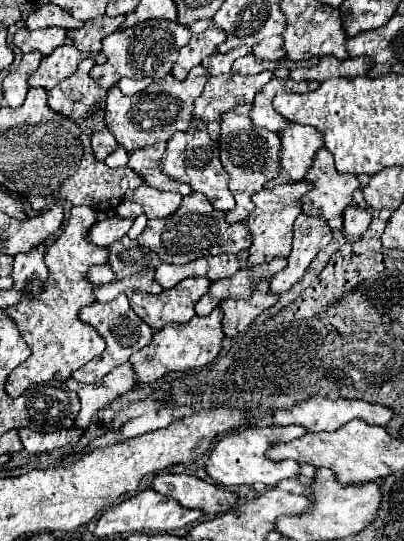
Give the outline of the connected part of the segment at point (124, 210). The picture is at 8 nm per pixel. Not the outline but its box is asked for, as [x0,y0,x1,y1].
[116,199,142,216]

